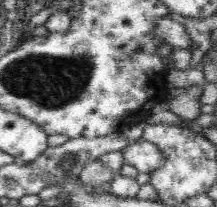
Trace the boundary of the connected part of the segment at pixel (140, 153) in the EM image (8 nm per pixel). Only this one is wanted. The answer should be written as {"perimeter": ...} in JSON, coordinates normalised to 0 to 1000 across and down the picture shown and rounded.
{"perimeter":[[[659,667],[590,696],[562,739],[571,739],[576,792],[622,802],[641,831],[677,831],[682,841],[728,821],[765,783],[756,734],[710,691]]]}

